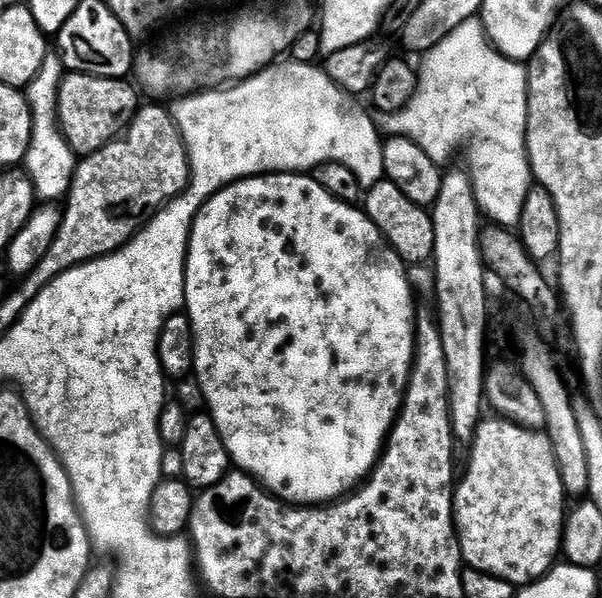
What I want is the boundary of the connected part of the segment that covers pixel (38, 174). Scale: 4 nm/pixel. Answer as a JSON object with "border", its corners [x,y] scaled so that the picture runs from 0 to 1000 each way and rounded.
{"border":[[[80,84],[63,129],[55,134],[42,156],[51,179],[58,217],[38,276],[48,286],[45,293],[58,313],[60,331],[71,339],[91,339],[116,324],[120,303],[130,279],[131,263],[115,244],[98,214],[98,145],[106,124],[103,92],[93,84]]]}

